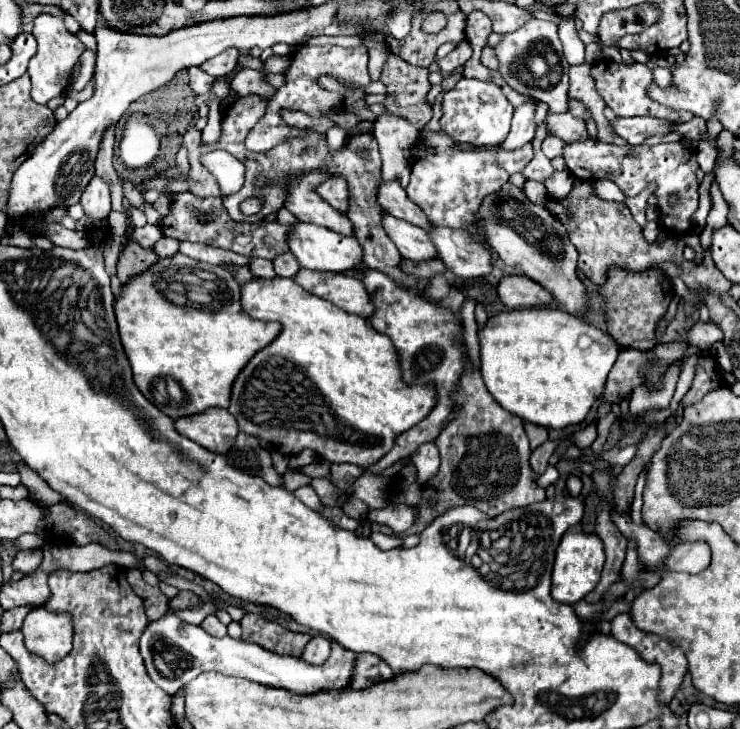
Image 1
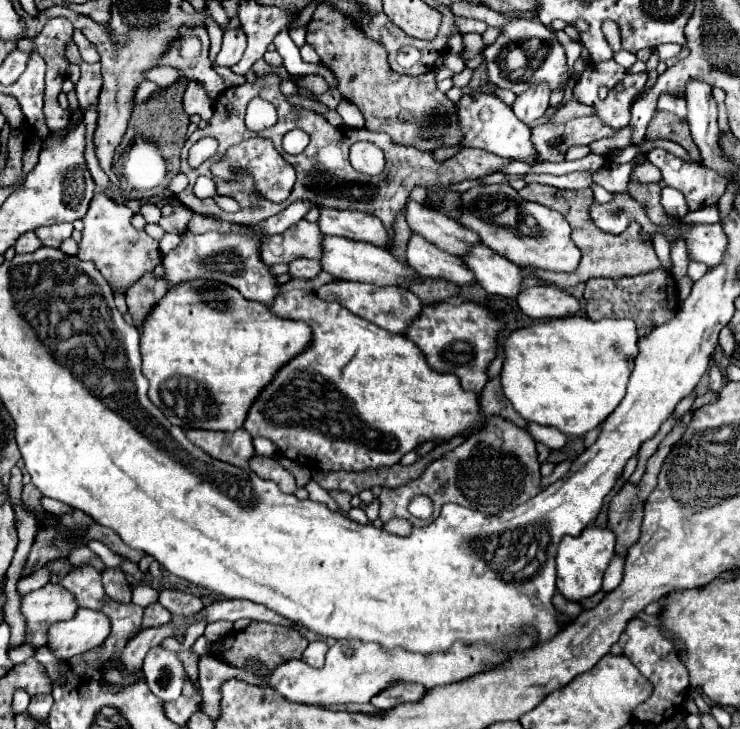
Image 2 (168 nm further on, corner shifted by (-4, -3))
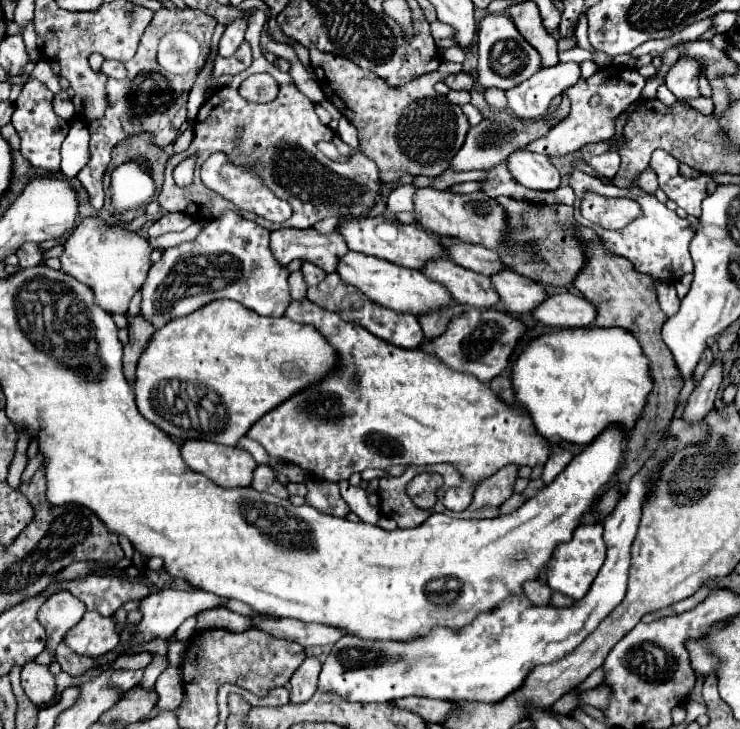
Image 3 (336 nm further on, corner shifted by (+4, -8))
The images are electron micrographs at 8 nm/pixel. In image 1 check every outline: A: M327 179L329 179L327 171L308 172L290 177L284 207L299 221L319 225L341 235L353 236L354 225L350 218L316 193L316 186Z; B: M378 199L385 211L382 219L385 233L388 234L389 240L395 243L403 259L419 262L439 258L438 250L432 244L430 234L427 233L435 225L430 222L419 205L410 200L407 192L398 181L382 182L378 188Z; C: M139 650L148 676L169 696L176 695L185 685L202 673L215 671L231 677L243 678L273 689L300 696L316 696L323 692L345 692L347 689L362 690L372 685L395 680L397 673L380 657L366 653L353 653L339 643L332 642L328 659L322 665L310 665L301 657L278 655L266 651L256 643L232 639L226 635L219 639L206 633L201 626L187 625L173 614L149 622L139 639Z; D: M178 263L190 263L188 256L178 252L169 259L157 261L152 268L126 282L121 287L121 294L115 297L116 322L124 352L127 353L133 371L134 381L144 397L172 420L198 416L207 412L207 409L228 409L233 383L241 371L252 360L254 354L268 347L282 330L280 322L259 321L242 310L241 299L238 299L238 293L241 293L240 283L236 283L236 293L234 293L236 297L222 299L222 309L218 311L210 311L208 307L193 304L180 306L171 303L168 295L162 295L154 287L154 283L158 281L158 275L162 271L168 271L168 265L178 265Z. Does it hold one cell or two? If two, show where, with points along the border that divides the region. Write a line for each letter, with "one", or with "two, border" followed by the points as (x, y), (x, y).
A: one
B: two, border (385, 212), (410, 224), (419, 226), (426, 232)
C: two, border (357, 654), (355, 656), (354, 678), (350, 683), (351, 687)
D: one

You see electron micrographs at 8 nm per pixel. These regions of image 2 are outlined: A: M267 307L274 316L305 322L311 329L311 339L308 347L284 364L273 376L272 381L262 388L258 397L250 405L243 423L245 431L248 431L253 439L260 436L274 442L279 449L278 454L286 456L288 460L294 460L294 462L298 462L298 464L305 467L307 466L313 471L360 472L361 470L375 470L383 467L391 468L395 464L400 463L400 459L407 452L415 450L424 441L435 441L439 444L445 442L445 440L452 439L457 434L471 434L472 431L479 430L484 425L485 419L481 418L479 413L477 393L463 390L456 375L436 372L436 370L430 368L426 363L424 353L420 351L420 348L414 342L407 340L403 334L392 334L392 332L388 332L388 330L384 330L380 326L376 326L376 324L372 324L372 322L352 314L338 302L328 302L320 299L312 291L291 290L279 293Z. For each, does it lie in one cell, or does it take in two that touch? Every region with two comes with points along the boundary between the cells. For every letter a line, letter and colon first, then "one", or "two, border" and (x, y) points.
A: one

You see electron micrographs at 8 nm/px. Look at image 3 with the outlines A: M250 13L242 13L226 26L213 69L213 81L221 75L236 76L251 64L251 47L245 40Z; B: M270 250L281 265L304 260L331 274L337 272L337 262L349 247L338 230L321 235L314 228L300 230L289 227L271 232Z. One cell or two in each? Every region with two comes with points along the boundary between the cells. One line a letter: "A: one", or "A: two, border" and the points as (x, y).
A: two, border (244, 39), (229, 56), (217, 56)
B: one

